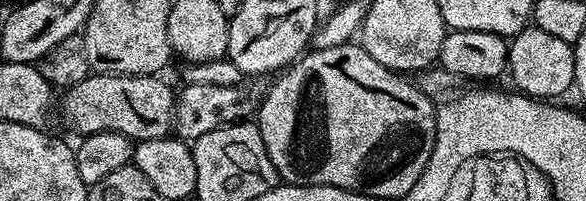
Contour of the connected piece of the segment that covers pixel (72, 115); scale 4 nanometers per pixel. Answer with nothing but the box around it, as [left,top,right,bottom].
[60,73,176,143]

